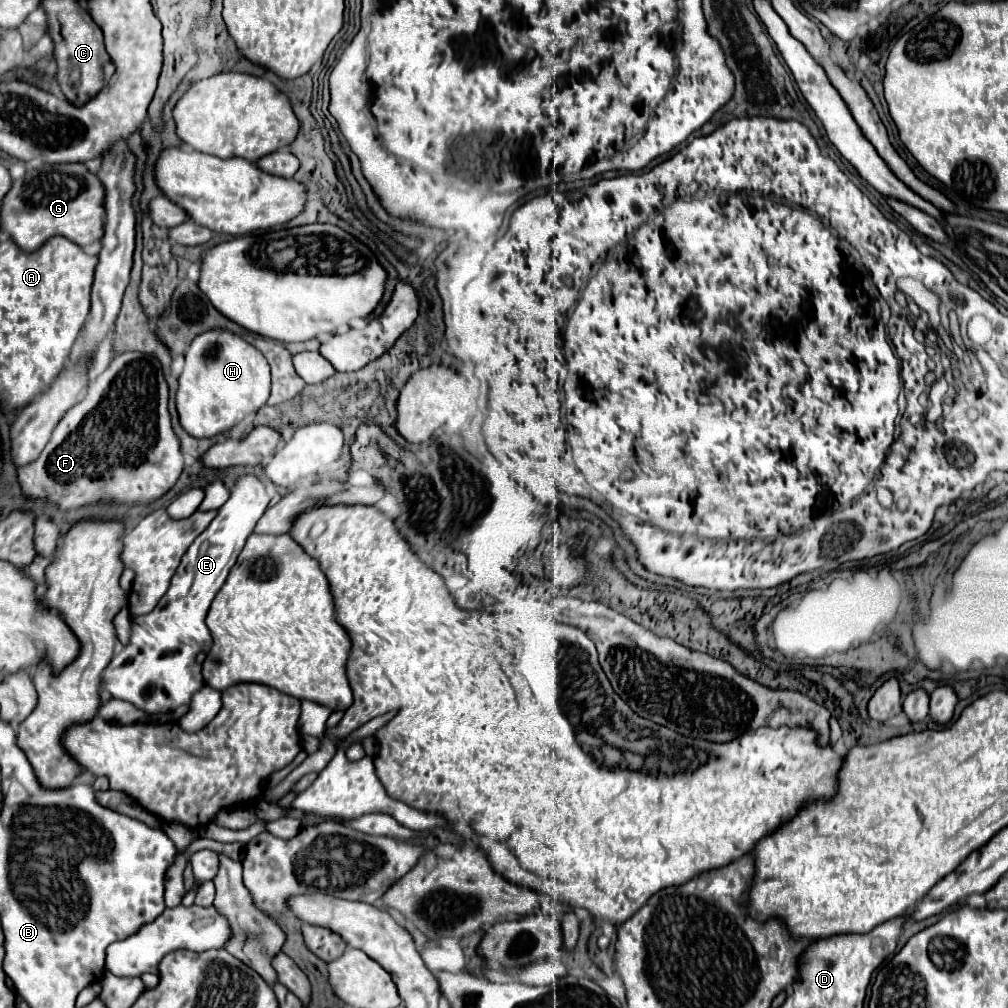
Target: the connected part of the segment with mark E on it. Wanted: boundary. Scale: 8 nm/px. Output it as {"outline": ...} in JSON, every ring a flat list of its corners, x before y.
{"outline":[[242,476,236,480,228,502,182,556,170,588,158,606,150,614,132,618,130,642,106,666,102,688,106,688,114,698,126,700,148,714,172,712,182,704,190,704,194,692,204,686,202,668,196,662,196,656,200,652,208,652,214,644,206,626,210,604,226,582,230,568,236,564,246,538,254,532,254,526,264,514,268,502,270,494,256,476]]}

